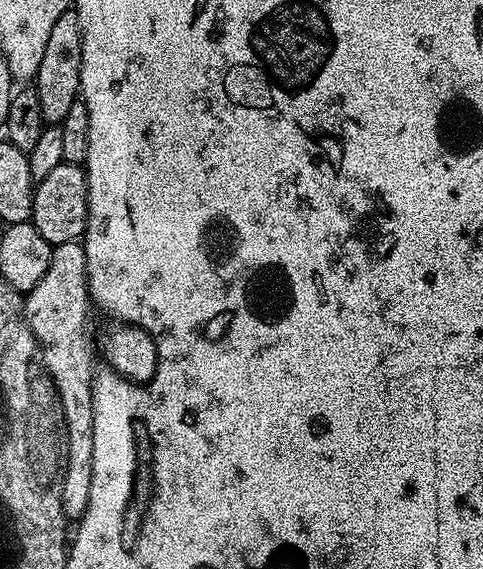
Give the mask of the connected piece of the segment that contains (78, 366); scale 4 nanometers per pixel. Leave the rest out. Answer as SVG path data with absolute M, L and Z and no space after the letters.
M80 240L74 242L62 242L55 245L50 258L50 267L46 270L46 274L42 278L42 282L38 282L38 286L34 286L34 290L30 290L23 297L24 301L24 321L30 326L30 330L34 334L37 345L42 349L42 363L52 378L52 385L55 386L56 392L60 396L62 402L62 410L64 411L64 421L66 422L66 430L68 431L68 465L64 468L64 481L62 482L62 510L65 517L69 521L79 521L84 515L84 511L88 509L90 502L90 478L92 477L92 463L94 462L94 418L92 417L92 381L94 379L94 371L92 372L92 348L88 345L88 304L90 308L90 293L88 291L88 271L86 270L86 254L84 246Z

